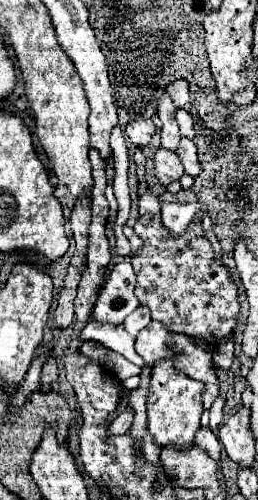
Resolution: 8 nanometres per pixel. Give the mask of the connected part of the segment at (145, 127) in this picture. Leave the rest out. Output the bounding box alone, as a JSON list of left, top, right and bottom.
[125,119,155,147]

